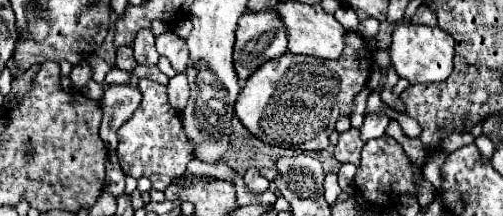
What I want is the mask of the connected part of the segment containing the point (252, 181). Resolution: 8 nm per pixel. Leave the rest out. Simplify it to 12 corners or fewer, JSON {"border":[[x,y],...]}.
{"border":[[249,168],[243,178],[247,188],[263,192],[269,180],[259,168]]}

